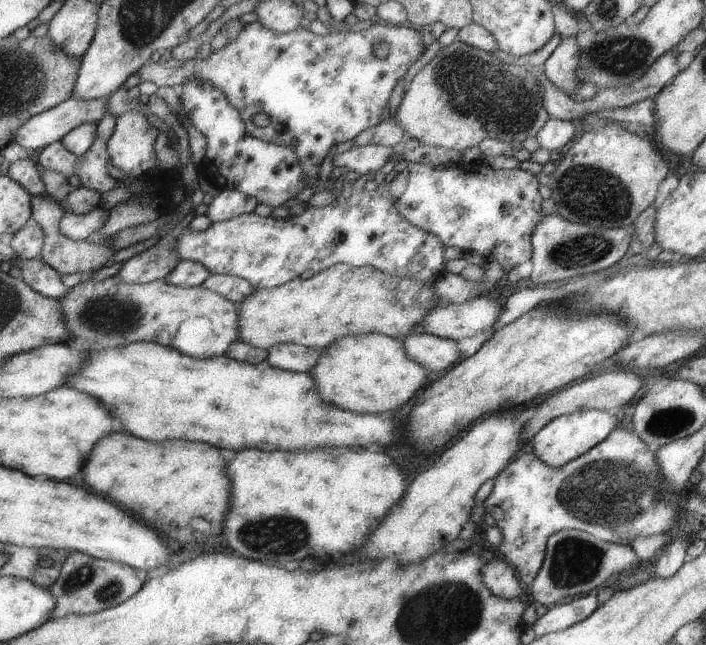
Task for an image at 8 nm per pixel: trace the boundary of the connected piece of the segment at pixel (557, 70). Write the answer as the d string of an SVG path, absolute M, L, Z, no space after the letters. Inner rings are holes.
M577 37L562 38L560 44L552 52L543 68L548 80L564 94L572 96L580 90L581 82L576 76L580 66L580 46Z

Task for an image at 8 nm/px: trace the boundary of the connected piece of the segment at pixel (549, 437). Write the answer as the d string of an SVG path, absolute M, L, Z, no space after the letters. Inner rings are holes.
M577 410L572 414L560 416L544 425L531 440L532 454L540 458L550 468L560 468L572 459L582 456L619 426L618 418L605 410Z

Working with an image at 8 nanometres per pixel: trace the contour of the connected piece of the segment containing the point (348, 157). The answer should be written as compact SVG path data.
M380 144L355 146L341 154L335 154L333 164L346 166L351 172L363 175L380 170L390 160L392 153L392 147Z

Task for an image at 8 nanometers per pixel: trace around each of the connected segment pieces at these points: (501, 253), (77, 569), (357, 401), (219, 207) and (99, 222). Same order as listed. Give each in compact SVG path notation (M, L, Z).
M407 162L408 181L405 192L397 199L398 212L410 224L436 234L444 246L456 246L464 252L478 252L486 261L496 261L508 272L532 258L532 232L542 222L540 180L522 169L491 168L483 162L456 163L436 168L422 163Z
M71 551L64 560L60 576L50 589L50 594L56 600L56 608L52 610L50 619L59 619L66 615L88 615L97 613L110 607L115 607L143 586L142 580L136 576L136 570L128 564L112 562L88 556L80 551Z
M378 333L342 336L334 344L320 349L320 358L308 374L320 388L324 400L365 415L384 414L406 404L418 390L427 386L429 376L422 364L416 364L406 354L402 341Z
M221 189L218 196L215 196L208 205L206 216L213 223L227 221L240 214L248 214L254 212L259 202L256 198L246 196L237 190Z
M101 205L86 214L64 213L58 228L64 236L72 240L87 240L90 234L98 232L108 222L109 210Z

